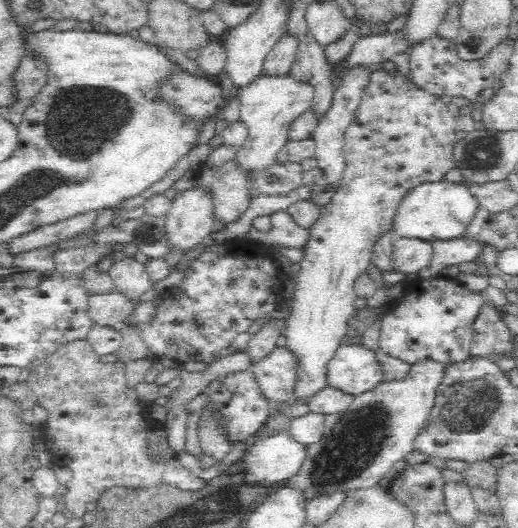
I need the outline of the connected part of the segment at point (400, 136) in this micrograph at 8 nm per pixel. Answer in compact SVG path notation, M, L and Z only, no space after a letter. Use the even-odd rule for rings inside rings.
M377 69L369 76L369 82L361 95L359 108L344 132L344 156L346 168L343 180L331 202L323 208L316 226L310 229L311 238L303 250L301 270L294 274L297 281L294 299L283 317L281 334L285 336L285 348L295 357L294 385L289 402L309 404L317 392L328 386L328 364L336 350L342 345L341 337L346 333L347 324L356 311L354 280L358 274L366 272L371 264L370 252L377 235L383 230L391 230L391 220L398 200L414 186L423 182L439 181L453 168L452 149L457 142L456 122L448 111L447 101L419 89L412 75L406 80L399 69Z

